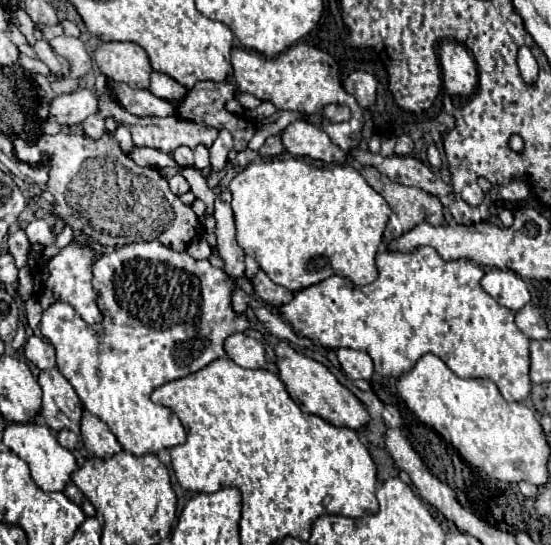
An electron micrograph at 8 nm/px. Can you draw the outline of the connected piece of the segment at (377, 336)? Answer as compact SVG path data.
M422 246L422 248L416 248L414 252L380 252L376 256L376 264L378 264L378 278L372 282L372 284L366 284L366 286L356 286L352 284L350 280L346 280L344 276L330 276L318 284L312 284L304 290L298 290L298 292L292 292L292 300L288 304L282 304L278 308L280 316L286 318L294 330L294 334L302 336L302 338L310 338L316 346L324 346L324 348L354 348L354 350L364 350L370 354L372 362L374 362L374 372L380 374L380 376L386 376L386 378L398 378L400 374L408 372L424 354L434 354L438 356L440 360L446 362L446 366L460 378L488 378L492 380L500 394L508 400L508 402L522 402L530 390L532 390L532 380L528 376L528 368L530 368L530 354L528 354L528 344L530 340L516 328L514 324L514 312L508 310L508 308L502 308L490 294L486 294L480 286L480 278L484 276L484 268L478 266L476 262L472 260L450 260L450 262L444 262L442 256L438 256L438 252L430 246Z

